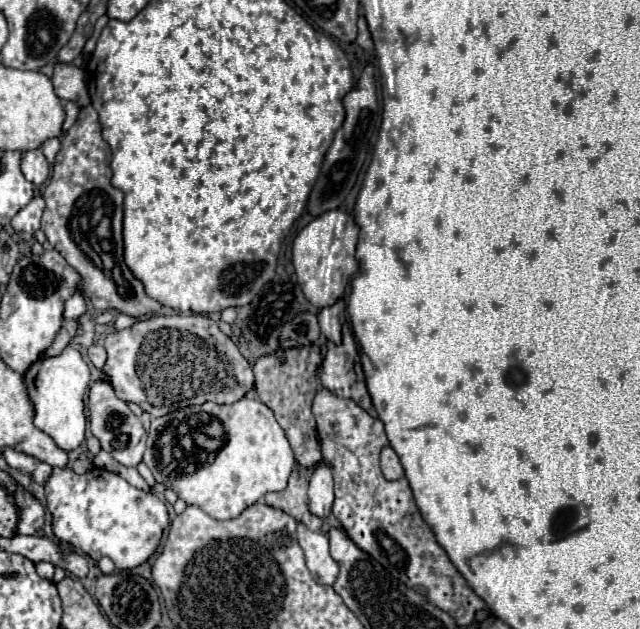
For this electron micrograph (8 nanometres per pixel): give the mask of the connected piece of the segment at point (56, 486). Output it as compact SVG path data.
M70 467L52 469L44 489L54 535L94 561L110 557L118 569L134 569L146 563L158 549L164 527L170 524L166 505L156 495L132 487L120 475L100 467L82 475Z

